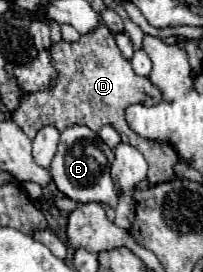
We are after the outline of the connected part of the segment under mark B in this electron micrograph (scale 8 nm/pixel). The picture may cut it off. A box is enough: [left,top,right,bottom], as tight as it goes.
[50,125,120,209]

